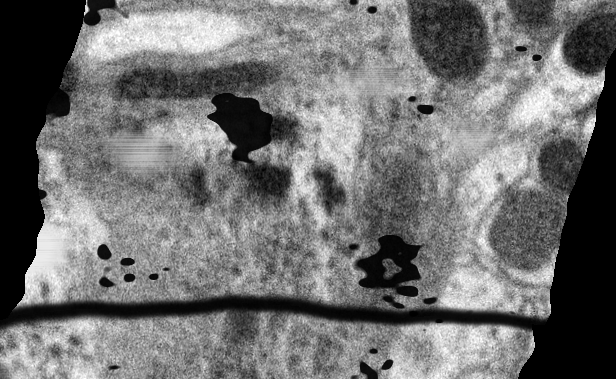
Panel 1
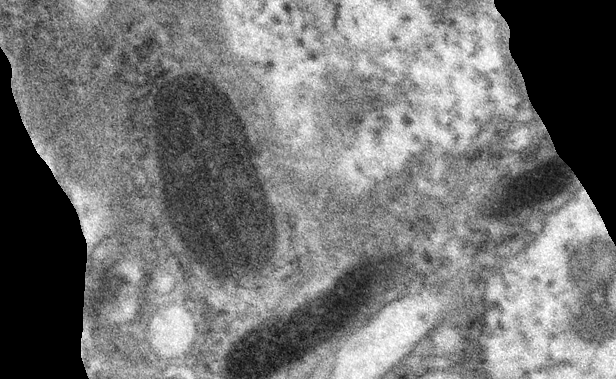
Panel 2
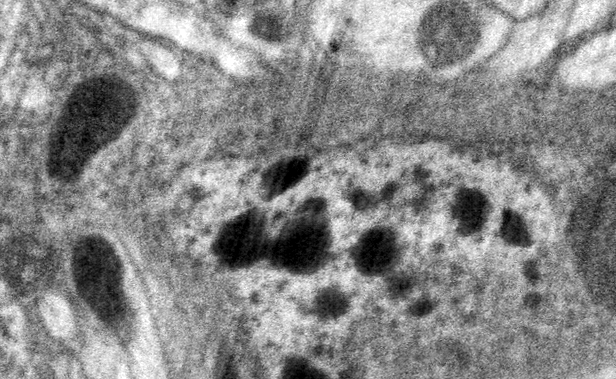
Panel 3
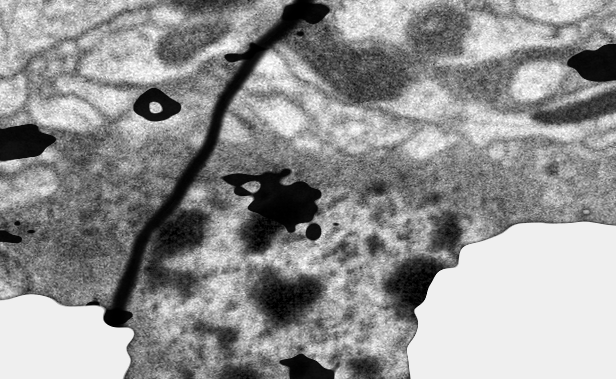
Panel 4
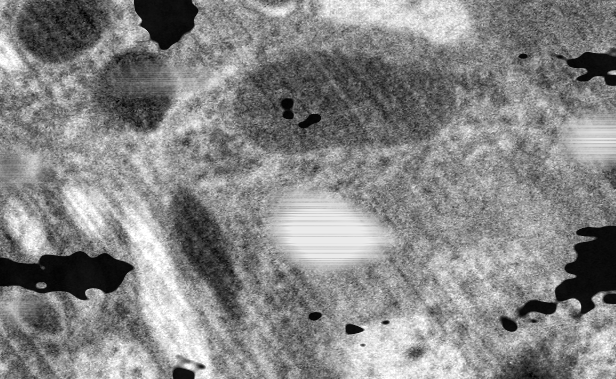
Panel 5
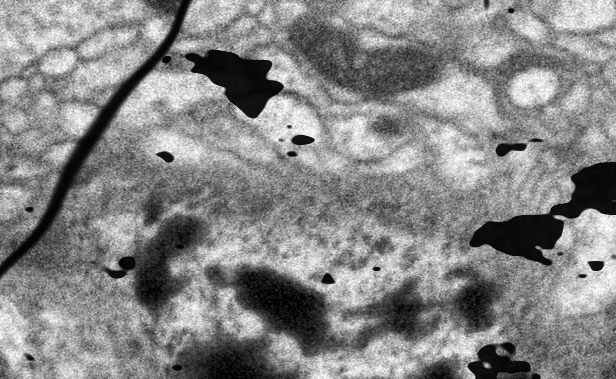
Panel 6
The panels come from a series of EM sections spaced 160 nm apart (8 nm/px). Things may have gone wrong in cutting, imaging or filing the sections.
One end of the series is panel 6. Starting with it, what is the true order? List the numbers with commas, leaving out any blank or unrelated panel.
6, 4, 3, 1, 5, 2

